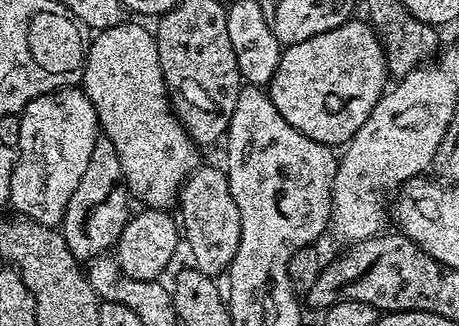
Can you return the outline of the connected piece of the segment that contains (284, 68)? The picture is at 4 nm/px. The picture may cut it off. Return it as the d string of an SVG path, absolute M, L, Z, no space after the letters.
M353 17L338 29L287 44L280 52L274 77L266 84L274 109L278 109L298 133L319 143L347 144L354 133L362 129L389 82L380 37L371 22L361 19Z

